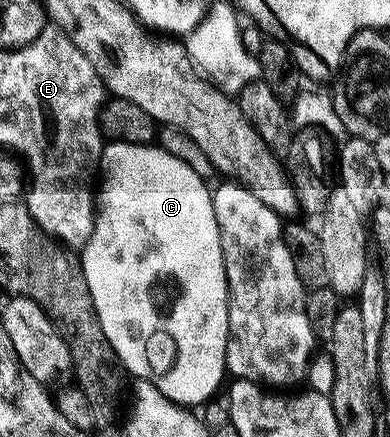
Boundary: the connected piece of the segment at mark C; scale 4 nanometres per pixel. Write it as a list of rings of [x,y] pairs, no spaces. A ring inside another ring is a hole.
[[[112,141],[105,144],[103,153],[100,154],[98,166],[102,176],[98,181],[98,204],[94,209],[92,234],[78,257],[78,268],[86,279],[86,287],[92,296],[92,302],[96,308],[96,318],[100,321],[102,331],[114,347],[121,366],[133,378],[154,383],[166,399],[170,399],[175,405],[183,407],[196,407],[203,401],[208,401],[216,393],[220,380],[226,377],[226,347],[228,346],[228,280],[226,279],[226,267],[222,255],[222,243],[218,235],[218,223],[214,219],[214,203],[212,202],[212,189],[207,185],[205,178],[200,177],[182,159],[174,159],[164,149],[155,144],[131,145],[125,141]]]

